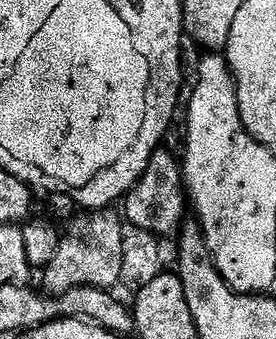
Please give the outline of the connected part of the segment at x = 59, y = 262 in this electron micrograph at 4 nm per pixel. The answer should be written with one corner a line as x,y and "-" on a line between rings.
112,208
93,210
81,213
81,218
73,220
72,227
66,230
66,233
60,239
58,252
54,252
54,260
50,260
50,264
43,267
44,287
42,287
42,290
45,295
59,296
83,286
93,286
99,290
111,291
116,288
112,286
121,285
124,276
123,256
126,226
121,215
119,213
116,215
116,212

